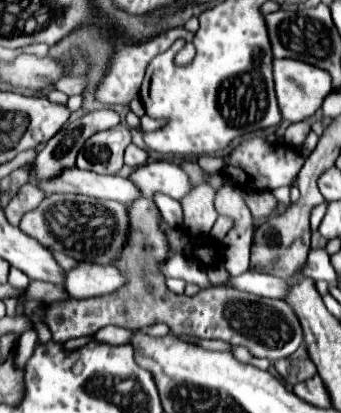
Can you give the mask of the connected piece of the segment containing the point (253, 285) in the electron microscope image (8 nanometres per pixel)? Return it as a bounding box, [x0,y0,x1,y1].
[231,270,287,298]

